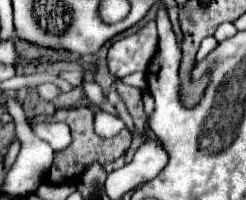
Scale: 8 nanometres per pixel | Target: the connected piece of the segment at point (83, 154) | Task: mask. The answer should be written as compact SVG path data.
M87 106L73 108L73 110L57 110L53 116L33 116L33 122L67 122L69 128L71 128L71 134L73 134L73 144L69 148L61 150L61 152L55 152L55 162L53 162L49 174L47 174L49 182L53 182L53 184L63 184L67 180L75 182L93 160L99 160L101 164L113 162L115 158L125 154L125 150L129 148L129 144L133 140L133 134L127 128L121 130L113 138L107 138L107 140L97 138L95 132L93 132L93 114Z

